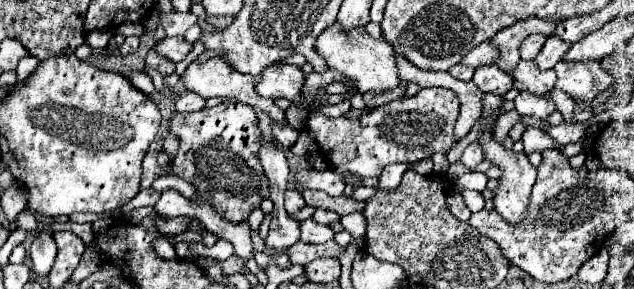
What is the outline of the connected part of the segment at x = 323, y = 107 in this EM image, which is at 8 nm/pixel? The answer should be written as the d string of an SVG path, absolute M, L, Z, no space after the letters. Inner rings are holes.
M331 68L321 74L311 72L305 76L299 108L295 108L295 104L287 108L287 122L293 130L299 132L307 124L311 112L343 116L351 108L349 100L353 94L357 94L357 88L353 88L353 84L349 84L341 72Z

